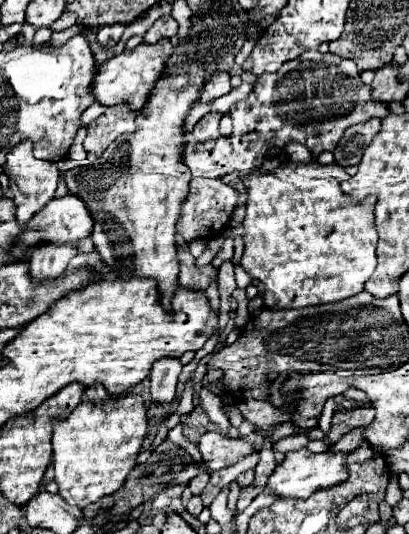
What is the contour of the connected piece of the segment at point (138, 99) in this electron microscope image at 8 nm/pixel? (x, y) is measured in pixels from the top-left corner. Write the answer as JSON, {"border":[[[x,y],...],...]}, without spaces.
{"border":[[[160,39],[156,45],[140,43],[132,51],[124,51],[120,55],[114,55],[104,65],[100,65],[98,73],[94,75],[94,83],[92,83],[94,99],[104,107],[126,103],[132,111],[138,111],[140,107],[144,107],[144,103],[148,99],[148,93],[152,91],[154,83],[158,81],[158,77],[166,69],[166,59],[170,57],[172,51],[174,51],[172,41]]]}

